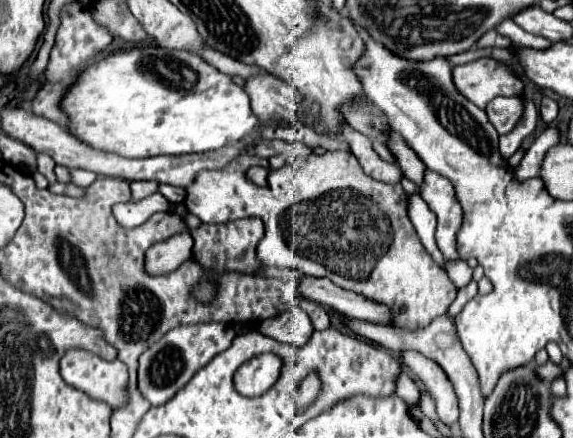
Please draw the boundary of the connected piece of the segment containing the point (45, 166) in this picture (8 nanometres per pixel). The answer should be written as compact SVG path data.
M39 154L39 172L49 180L49 186L55 184L55 180L57 180L53 168L55 168L55 160L49 158L47 154Z

